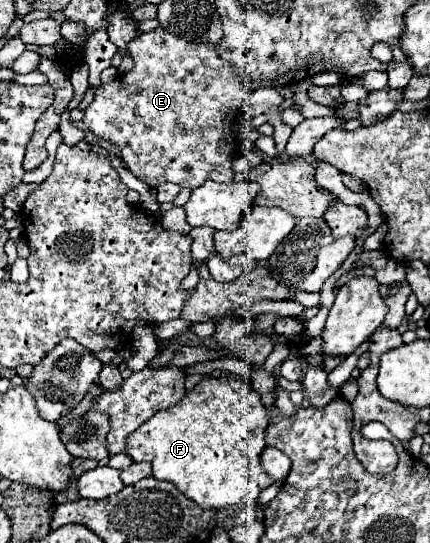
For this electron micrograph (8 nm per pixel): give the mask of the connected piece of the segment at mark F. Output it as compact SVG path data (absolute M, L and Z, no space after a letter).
M206 376L176 406L154 414L132 432L126 454L134 462L150 462L156 480L176 484L200 508L254 504L260 492L274 484L274 478L260 466L260 454L266 448L266 424L266 408L250 380Z

